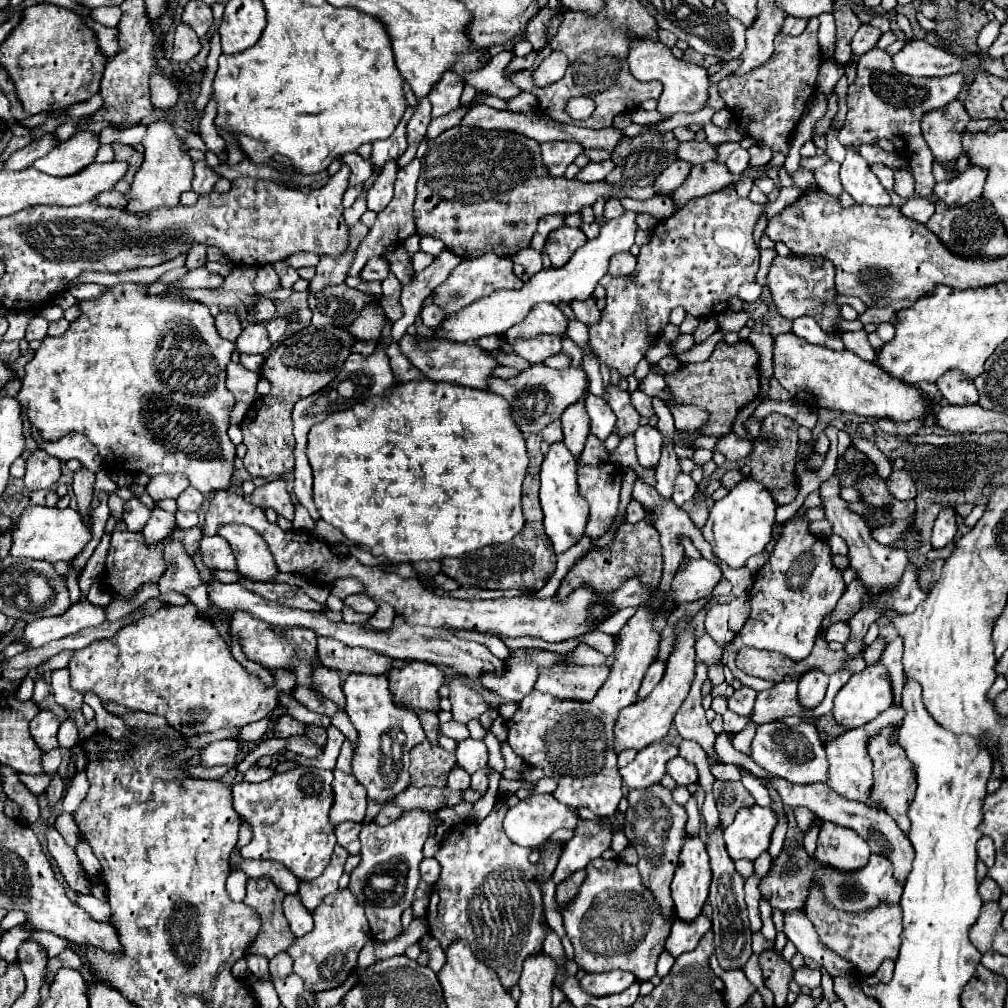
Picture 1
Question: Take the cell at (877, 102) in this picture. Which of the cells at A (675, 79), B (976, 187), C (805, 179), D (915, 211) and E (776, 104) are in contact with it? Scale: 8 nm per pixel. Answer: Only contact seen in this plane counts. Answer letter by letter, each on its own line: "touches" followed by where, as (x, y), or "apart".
A: apart
B: touches (933, 191)
C: apart
D: touches (924, 196)
E: apart

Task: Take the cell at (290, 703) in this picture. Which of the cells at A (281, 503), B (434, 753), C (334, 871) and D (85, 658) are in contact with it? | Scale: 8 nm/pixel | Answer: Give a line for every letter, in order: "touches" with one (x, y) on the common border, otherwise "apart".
A: apart
B: apart
C: apart
D: touches (284, 692)

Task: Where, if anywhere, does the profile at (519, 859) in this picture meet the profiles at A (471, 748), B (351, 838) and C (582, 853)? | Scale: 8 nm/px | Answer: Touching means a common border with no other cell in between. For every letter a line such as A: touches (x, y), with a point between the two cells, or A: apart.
A: apart
B: apart
C: touches (558, 858)

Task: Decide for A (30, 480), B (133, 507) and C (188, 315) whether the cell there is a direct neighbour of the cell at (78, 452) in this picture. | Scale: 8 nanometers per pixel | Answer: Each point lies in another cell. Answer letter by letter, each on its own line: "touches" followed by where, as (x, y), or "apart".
A: touches (48, 453)
B: apart
C: touches (76, 432)

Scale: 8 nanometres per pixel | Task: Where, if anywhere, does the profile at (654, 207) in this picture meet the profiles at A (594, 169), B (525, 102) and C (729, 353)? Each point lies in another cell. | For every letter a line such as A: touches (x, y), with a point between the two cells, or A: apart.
A: apart
B: apart
C: apart

